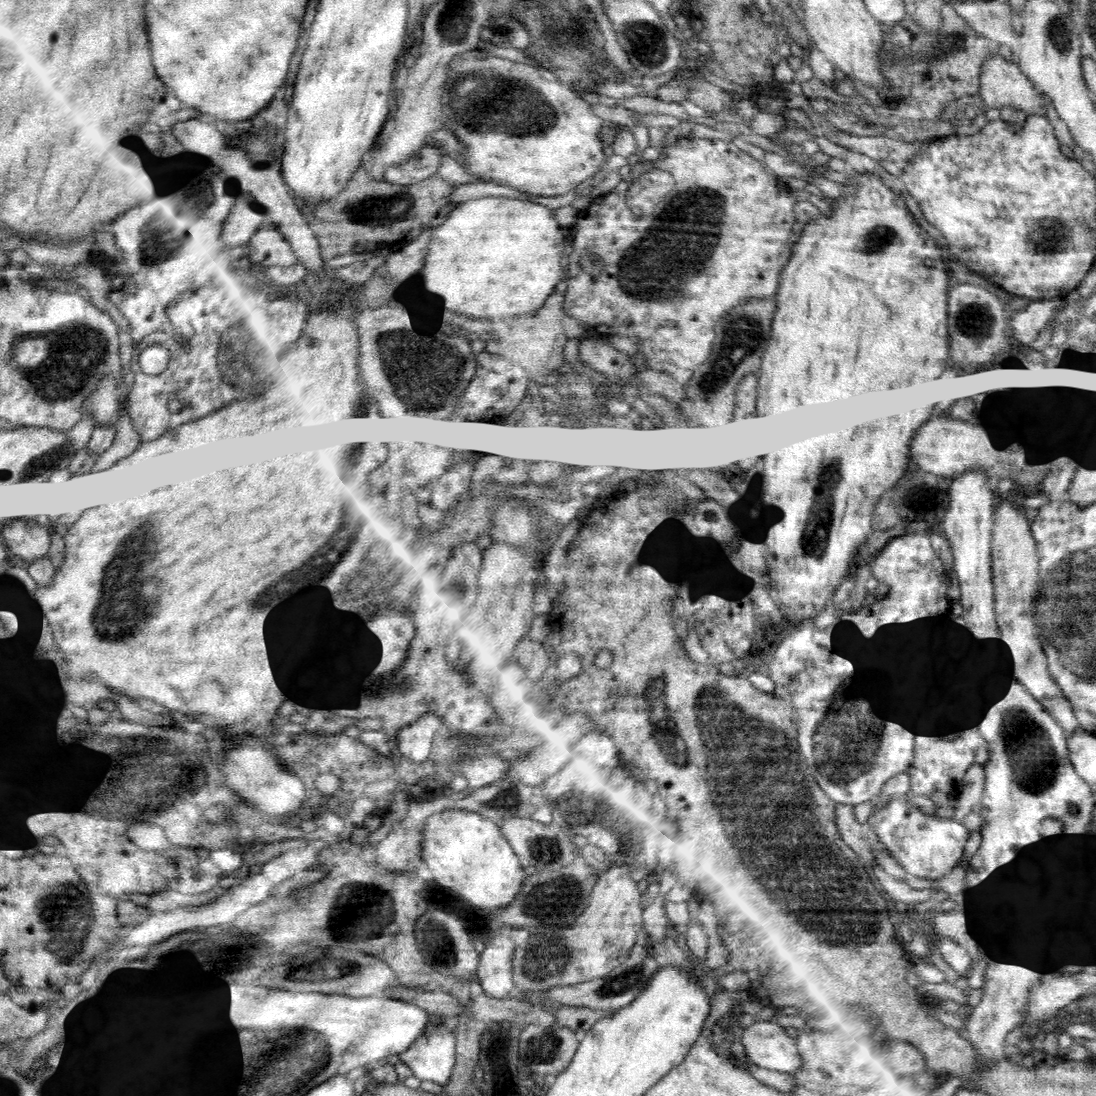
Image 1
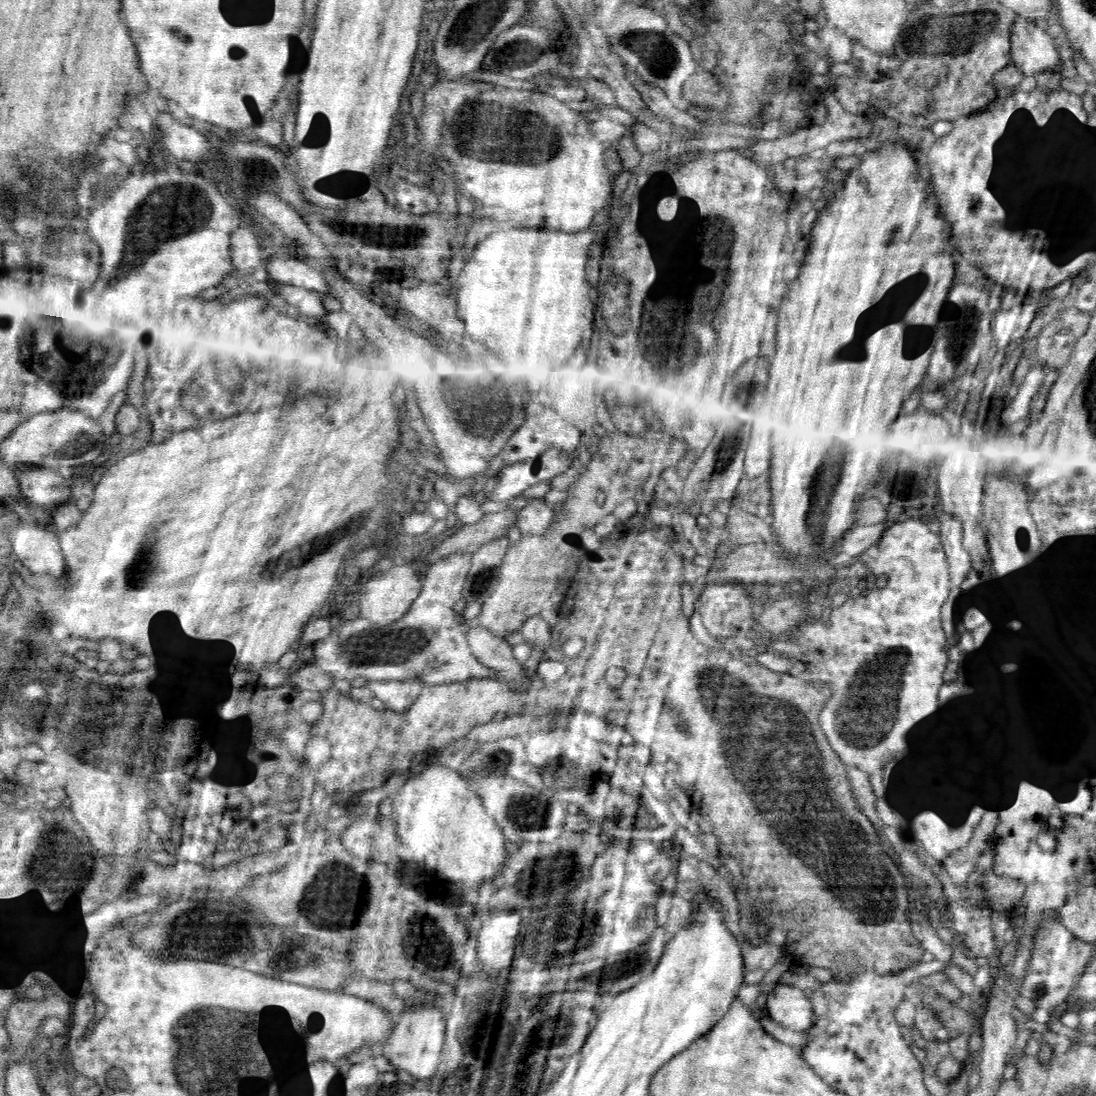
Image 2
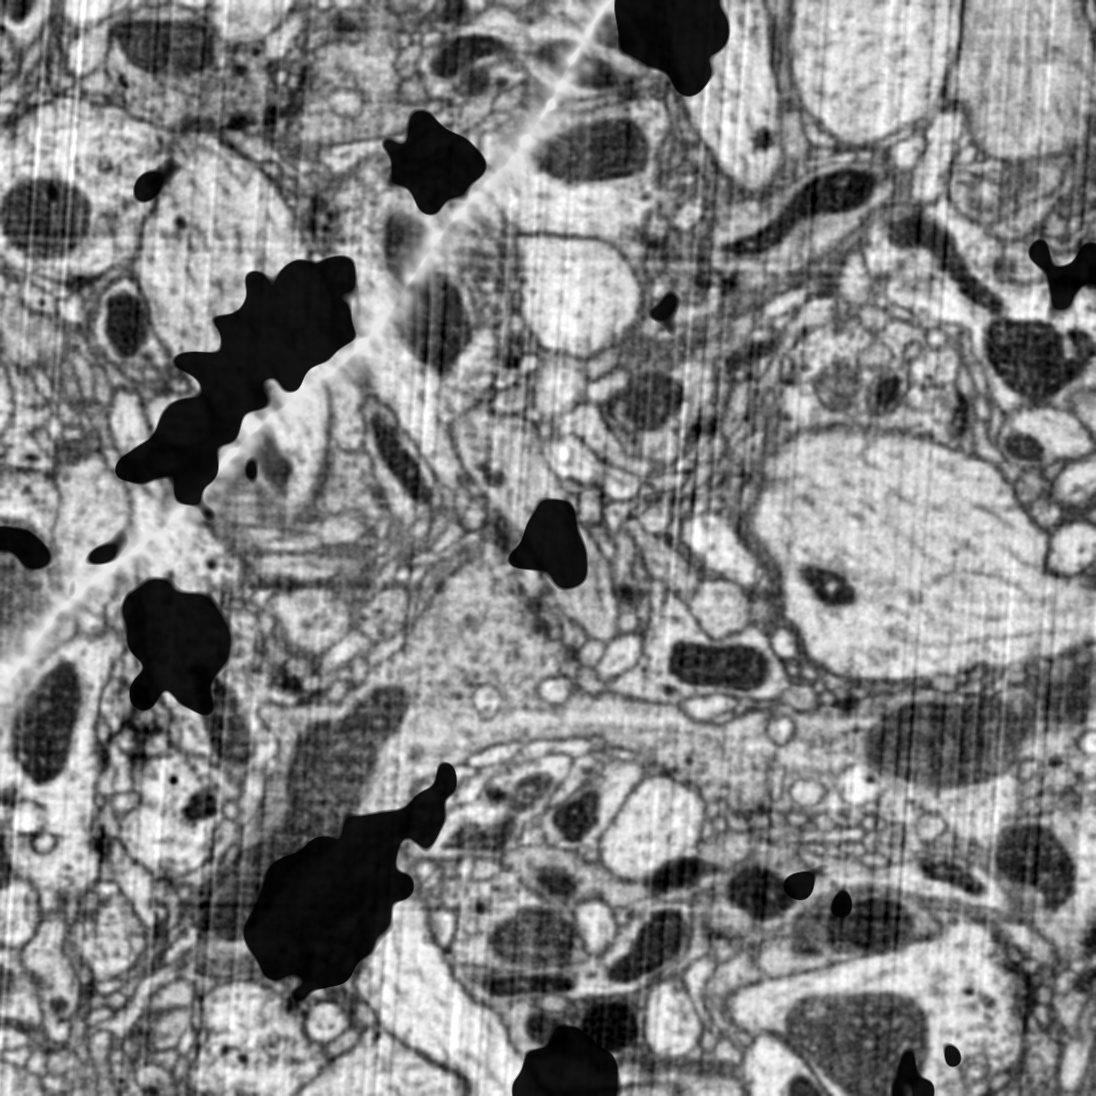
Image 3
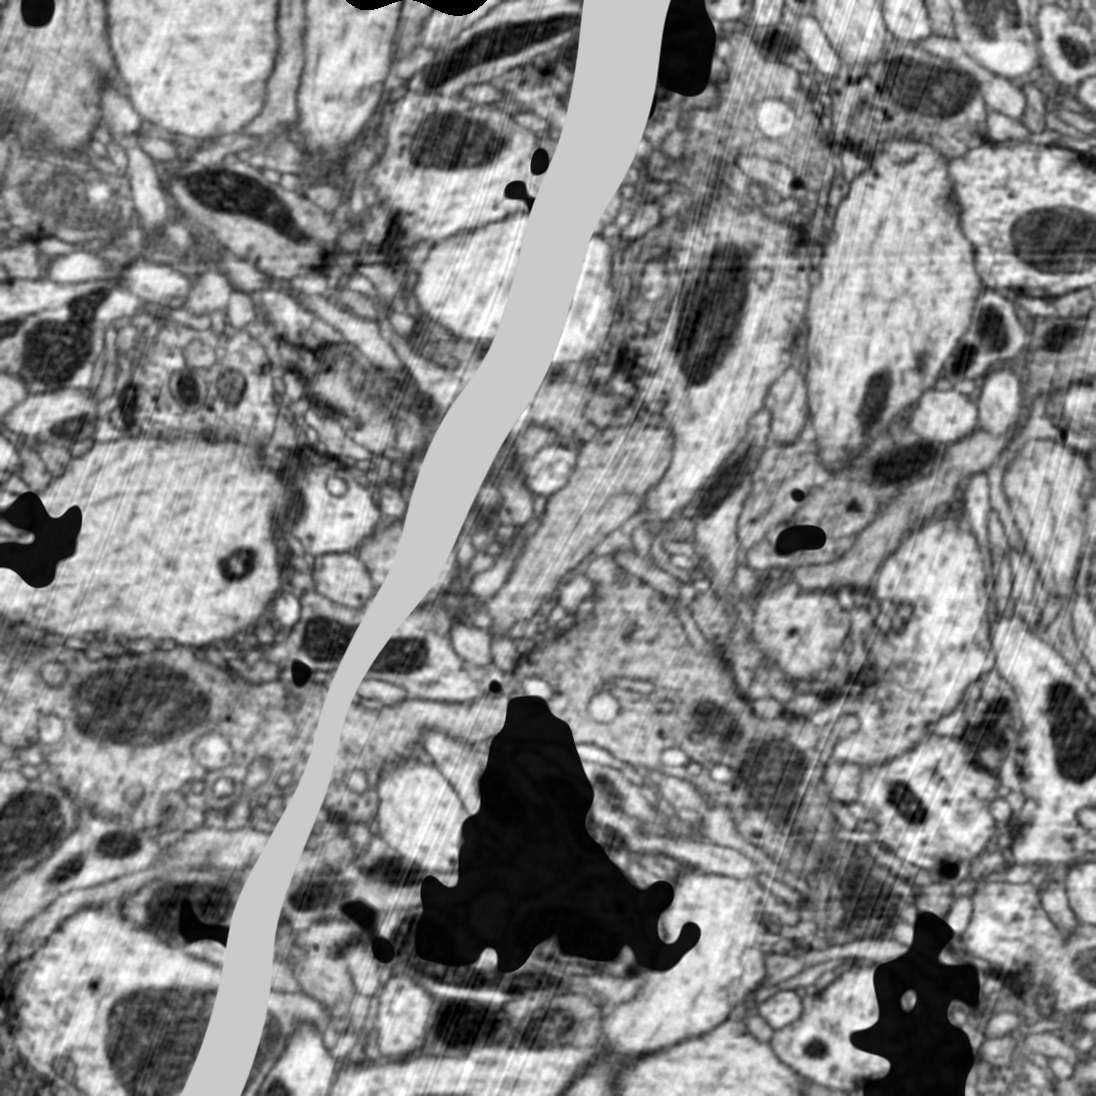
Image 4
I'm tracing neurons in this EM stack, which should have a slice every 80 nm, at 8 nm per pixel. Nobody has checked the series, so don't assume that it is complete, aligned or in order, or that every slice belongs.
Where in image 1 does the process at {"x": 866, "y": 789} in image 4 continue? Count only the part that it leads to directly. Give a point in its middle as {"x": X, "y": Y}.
{"x": 928, "y": 848}

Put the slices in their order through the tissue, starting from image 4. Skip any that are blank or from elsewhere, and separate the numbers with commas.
4, 3, 2, 1

